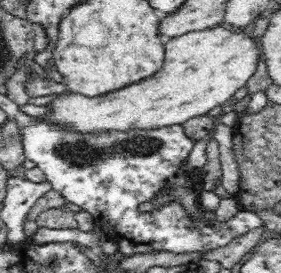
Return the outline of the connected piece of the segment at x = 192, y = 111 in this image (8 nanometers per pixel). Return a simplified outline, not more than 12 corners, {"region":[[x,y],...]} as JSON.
{"region":[[249,30],[164,40],[152,76],[62,93],[37,120],[93,135],[181,125],[254,74]]}

